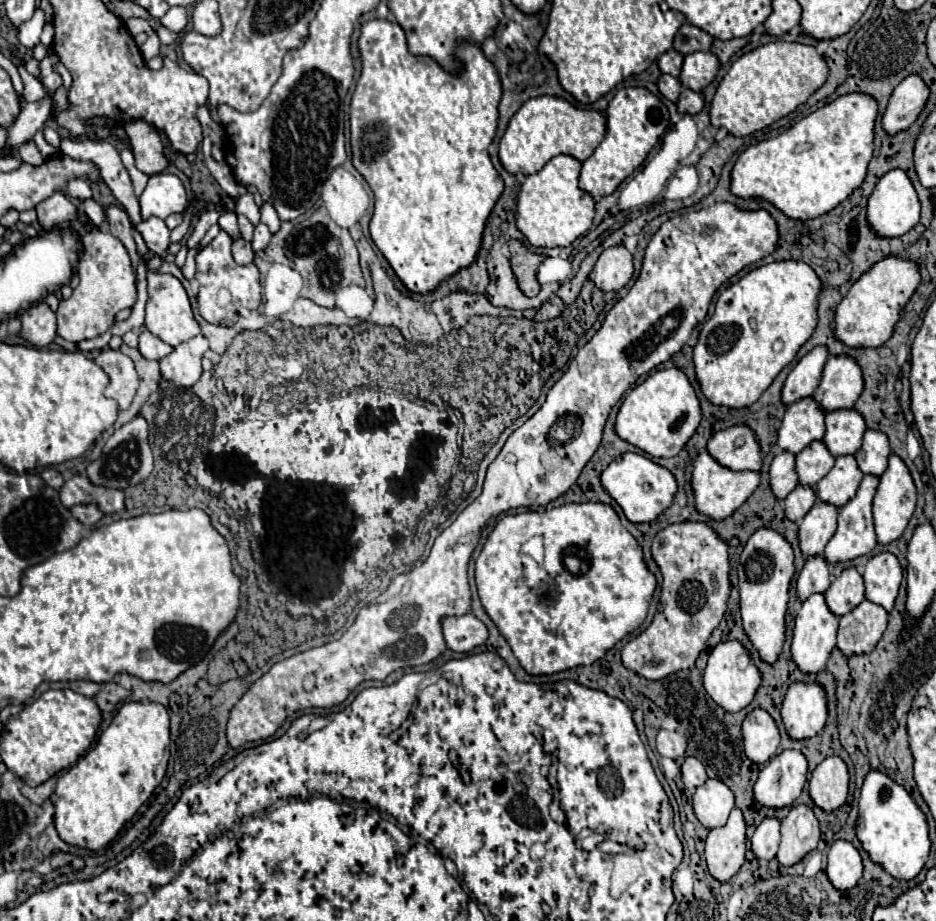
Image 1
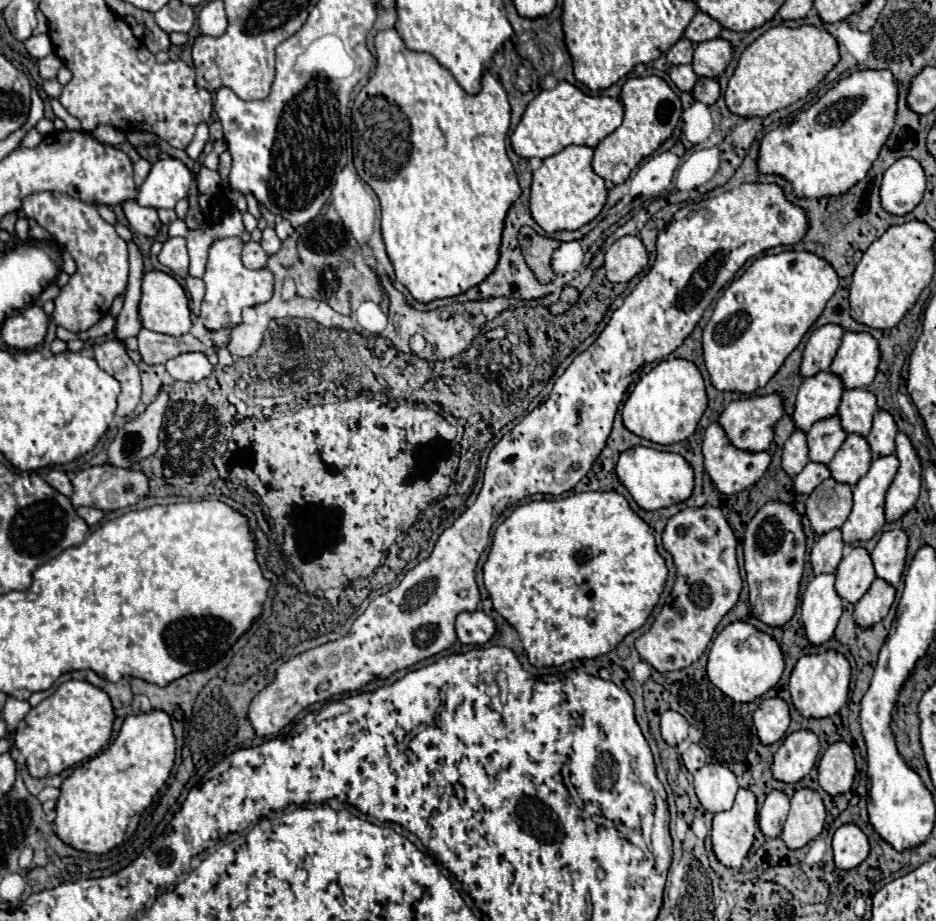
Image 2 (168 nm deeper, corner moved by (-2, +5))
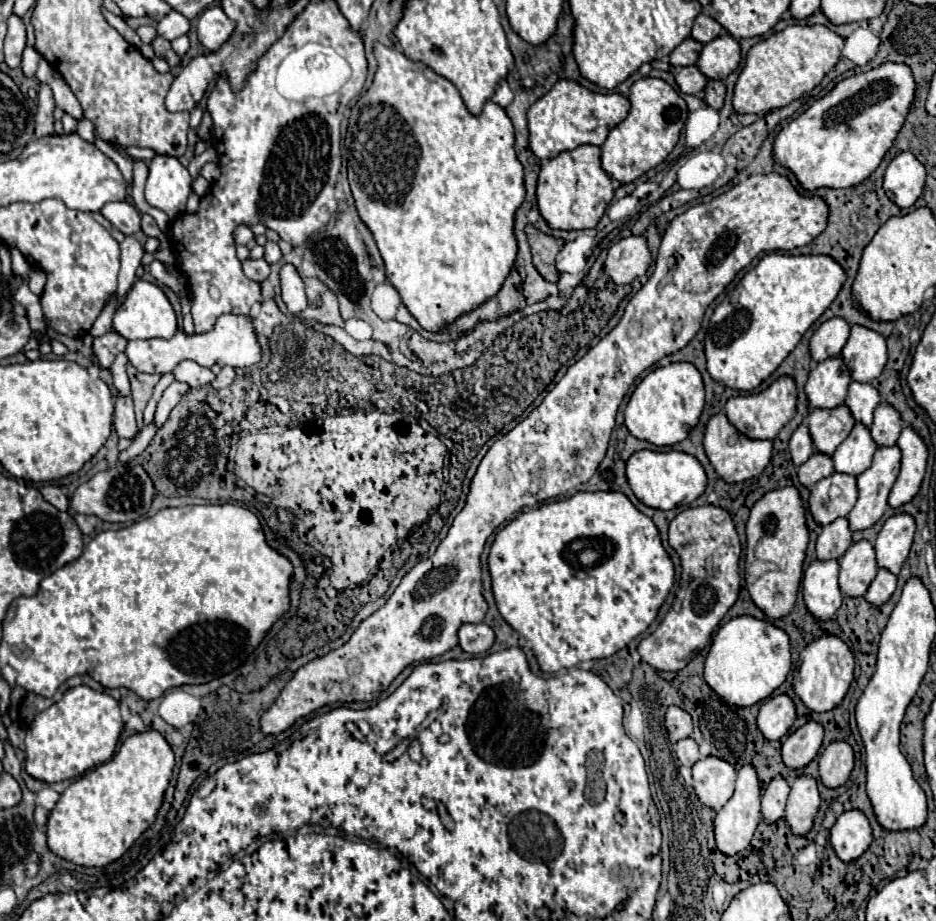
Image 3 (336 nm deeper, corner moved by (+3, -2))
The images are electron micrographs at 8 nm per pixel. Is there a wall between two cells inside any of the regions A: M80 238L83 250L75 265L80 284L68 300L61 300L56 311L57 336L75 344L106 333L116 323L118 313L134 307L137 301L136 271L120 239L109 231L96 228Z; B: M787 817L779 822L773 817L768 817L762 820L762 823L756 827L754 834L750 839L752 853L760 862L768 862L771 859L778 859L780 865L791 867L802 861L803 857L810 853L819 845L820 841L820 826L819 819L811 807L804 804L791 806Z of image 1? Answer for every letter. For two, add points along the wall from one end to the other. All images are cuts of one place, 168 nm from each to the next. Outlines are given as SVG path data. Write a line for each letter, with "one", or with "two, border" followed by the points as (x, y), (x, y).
A: one
B: two, border (780, 822), (780, 839), (775, 857)

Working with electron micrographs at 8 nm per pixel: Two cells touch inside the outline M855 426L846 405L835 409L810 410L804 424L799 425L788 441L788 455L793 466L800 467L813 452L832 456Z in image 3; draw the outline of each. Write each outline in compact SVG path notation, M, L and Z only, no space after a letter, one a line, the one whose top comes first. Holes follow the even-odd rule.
M843 404L835 409L810 410L804 424L809 428L814 452L832 456L853 430L855 420Z
M801 424L788 441L788 455L790 456L793 466L800 467L813 455L814 449L809 433L809 428L806 424Z

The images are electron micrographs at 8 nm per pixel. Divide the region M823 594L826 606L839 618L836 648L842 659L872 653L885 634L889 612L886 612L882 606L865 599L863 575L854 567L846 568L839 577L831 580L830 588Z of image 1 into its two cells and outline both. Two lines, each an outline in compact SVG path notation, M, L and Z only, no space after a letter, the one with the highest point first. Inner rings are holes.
M854 567L846 568L839 577L831 580L830 588L823 594L828 609L840 618L864 601L863 575Z
M864 598L850 613L839 618L837 645L842 659L869 655L885 634L889 612Z

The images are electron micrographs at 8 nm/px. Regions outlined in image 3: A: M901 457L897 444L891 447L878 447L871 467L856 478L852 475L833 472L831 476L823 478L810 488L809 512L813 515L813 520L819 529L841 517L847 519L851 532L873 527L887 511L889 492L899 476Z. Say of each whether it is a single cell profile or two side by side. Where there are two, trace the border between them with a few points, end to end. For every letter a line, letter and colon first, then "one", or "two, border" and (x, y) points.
A: two, border (856, 478), (857, 497), (846, 518)

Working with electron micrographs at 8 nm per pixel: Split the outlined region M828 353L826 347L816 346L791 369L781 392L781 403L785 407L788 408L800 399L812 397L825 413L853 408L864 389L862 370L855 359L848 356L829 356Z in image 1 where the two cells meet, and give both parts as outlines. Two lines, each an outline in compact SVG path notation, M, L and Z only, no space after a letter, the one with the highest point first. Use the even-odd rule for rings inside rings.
M816 346L791 369L781 392L781 403L785 407L812 396L820 384L828 353L826 347Z
M829 356L812 398L825 413L851 409L864 389L862 370L848 356Z

